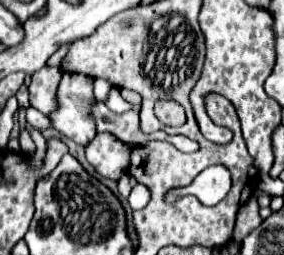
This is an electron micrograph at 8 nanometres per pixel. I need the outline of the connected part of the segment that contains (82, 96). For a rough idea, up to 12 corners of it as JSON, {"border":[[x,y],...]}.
{"border":[[63,73],[53,127],[83,147],[97,133],[93,79]]}

